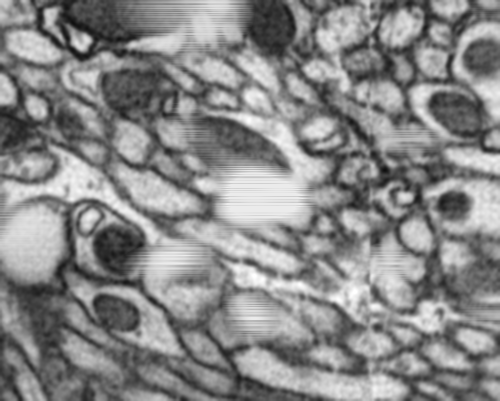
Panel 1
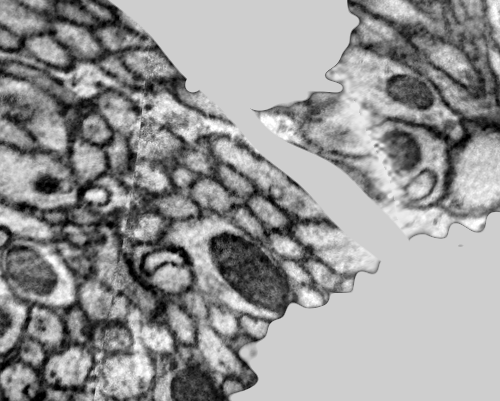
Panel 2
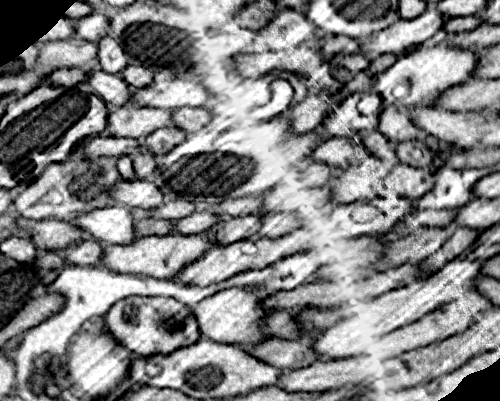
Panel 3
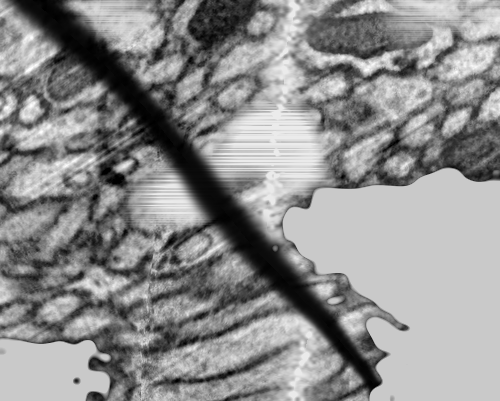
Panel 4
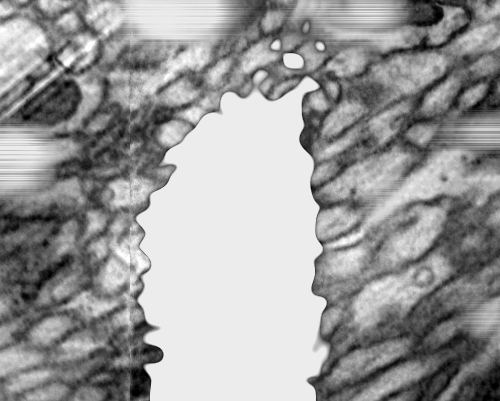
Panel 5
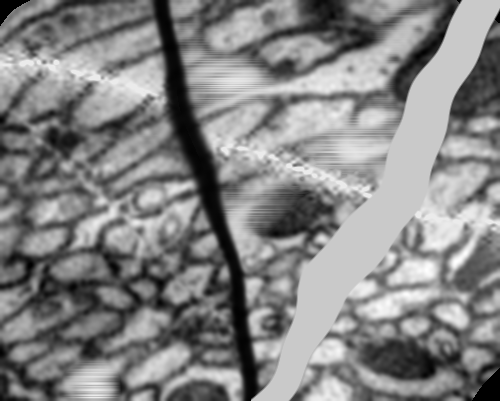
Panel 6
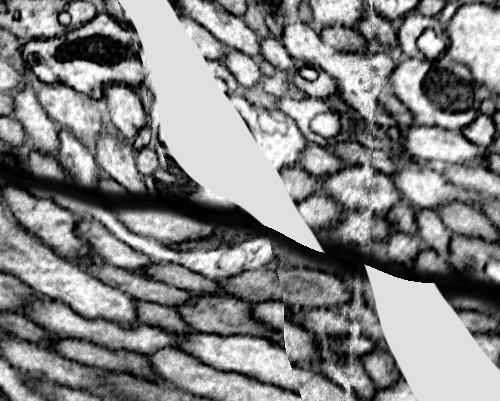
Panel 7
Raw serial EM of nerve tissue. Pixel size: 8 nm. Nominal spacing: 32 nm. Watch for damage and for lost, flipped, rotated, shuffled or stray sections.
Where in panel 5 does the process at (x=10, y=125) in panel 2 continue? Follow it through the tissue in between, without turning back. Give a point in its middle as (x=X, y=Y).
(x=32, y=234)

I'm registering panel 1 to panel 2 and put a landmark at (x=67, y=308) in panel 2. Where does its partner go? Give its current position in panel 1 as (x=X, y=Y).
(x=412, y=81)

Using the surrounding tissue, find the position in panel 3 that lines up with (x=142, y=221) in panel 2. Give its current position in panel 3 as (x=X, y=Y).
(x=319, y=113)

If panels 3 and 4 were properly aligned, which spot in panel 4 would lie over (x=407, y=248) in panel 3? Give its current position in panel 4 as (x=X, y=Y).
(x=164, y=311)

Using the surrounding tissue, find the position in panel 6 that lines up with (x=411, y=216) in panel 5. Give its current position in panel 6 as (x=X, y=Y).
(x=296, y=66)

